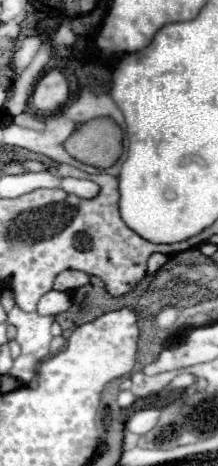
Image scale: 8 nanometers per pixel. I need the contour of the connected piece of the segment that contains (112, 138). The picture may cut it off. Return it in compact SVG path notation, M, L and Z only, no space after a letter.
M94 118L80 124L64 148L82 164L110 168L122 154L122 130L112 118Z

